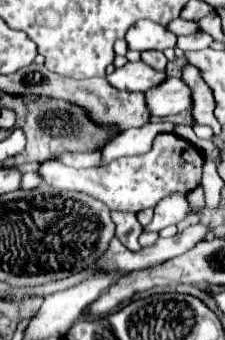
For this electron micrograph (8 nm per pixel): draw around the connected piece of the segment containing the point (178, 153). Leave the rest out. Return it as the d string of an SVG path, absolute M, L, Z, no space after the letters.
M159 134L153 142L151 152L143 156L117 158L103 168L89 168L89 170L75 170L55 160L47 160L41 164L39 172L45 178L45 184L55 186L57 190L85 192L105 202L111 210L137 214L145 208L155 208L157 202L169 194L181 194L187 198L195 188L201 186L203 166L205 158L197 146L175 134Z

